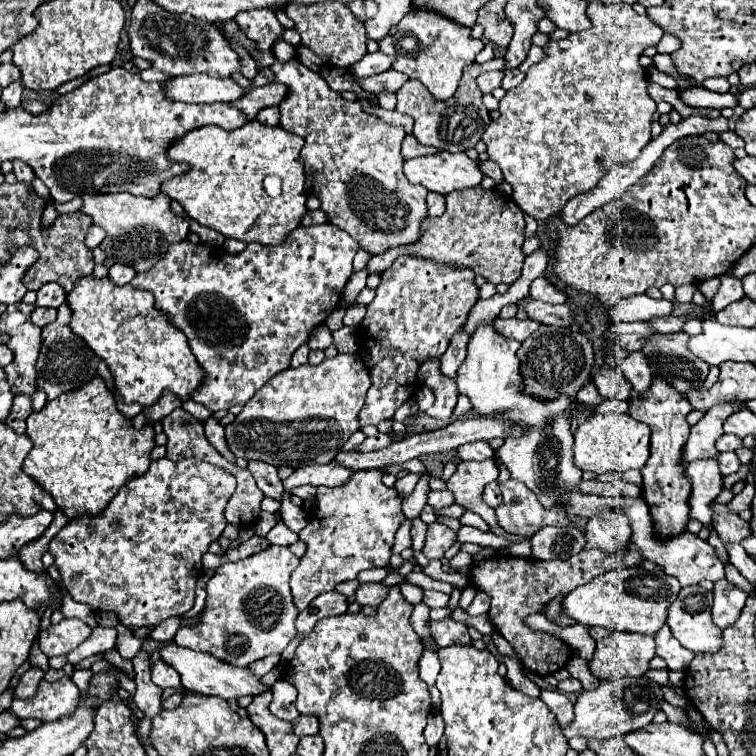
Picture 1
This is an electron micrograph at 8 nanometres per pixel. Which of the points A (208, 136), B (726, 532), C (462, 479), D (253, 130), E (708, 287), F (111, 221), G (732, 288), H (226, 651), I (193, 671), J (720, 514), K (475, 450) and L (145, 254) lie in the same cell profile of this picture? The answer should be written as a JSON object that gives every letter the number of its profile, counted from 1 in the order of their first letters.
{"A":1,"B":2,"C":3,"D":1,"E":4,"F":5,"G":6,"H":7,"I":8,"J":2,"K":9,"L":5}

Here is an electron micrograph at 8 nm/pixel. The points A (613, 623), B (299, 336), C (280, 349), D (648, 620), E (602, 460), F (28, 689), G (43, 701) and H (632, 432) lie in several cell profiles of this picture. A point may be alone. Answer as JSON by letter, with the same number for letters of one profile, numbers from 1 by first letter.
{"A":1,"B":2,"C":2,"D":1,"E":3,"F":4,"G":5,"H":3}

